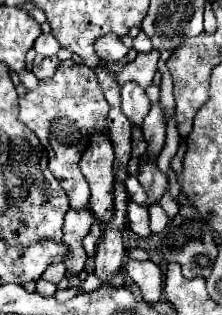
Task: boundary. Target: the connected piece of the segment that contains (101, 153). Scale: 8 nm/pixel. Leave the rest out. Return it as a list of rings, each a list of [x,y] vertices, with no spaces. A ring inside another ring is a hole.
[[[106,135],[92,141],[80,159],[80,171],[90,185],[90,209],[102,223],[112,215],[112,165],[114,147]]]

